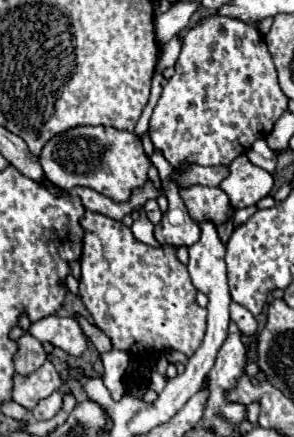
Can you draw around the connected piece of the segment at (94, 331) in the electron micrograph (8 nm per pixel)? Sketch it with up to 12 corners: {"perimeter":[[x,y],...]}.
{"perimeter":[[76,316],[84,334],[100,354],[112,350],[112,340],[86,318]]}

